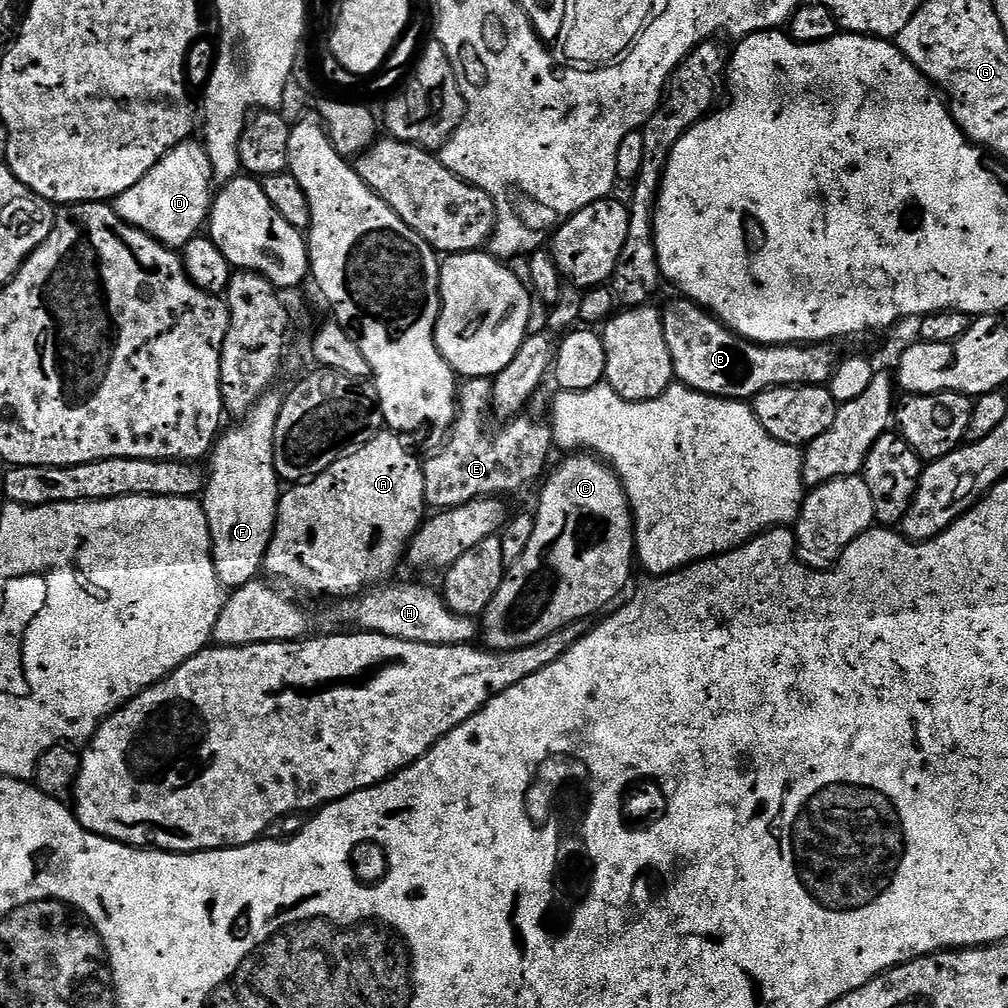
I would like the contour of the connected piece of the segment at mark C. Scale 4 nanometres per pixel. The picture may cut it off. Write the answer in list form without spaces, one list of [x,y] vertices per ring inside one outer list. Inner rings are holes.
[[[572,454],[564,459],[568,460],[562,461],[556,469],[553,467],[551,469],[551,472],[553,471],[552,477],[550,477],[550,472],[547,479],[543,481],[543,484],[545,484],[544,489],[540,492],[540,509],[535,509],[534,512],[536,518],[534,535],[530,538],[530,546],[526,546],[526,554],[522,554],[522,558],[518,558],[518,562],[505,571],[504,581],[498,590],[498,594],[494,594],[490,606],[484,611],[482,617],[482,640],[484,636],[485,641],[483,640],[483,643],[491,651],[505,652],[522,646],[530,646],[534,642],[546,638],[546,634],[554,634],[554,630],[562,630],[562,626],[570,626],[571,624],[587,621],[589,619],[587,616],[592,616],[595,612],[602,611],[627,586],[628,579],[632,576],[632,564],[634,568],[634,557],[636,555],[636,526],[632,519],[632,508],[628,505],[628,495],[624,492],[620,477],[603,460],[591,454]]]

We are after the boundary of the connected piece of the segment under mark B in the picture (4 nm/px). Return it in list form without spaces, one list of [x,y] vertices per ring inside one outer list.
[[[679,298],[673,304],[663,305],[662,311],[664,314],[664,329],[666,330],[666,346],[670,346],[670,358],[672,359],[672,370],[675,379],[681,384],[685,384],[687,388],[692,388],[695,392],[701,392],[707,396],[720,396],[724,400],[743,400],[745,402],[751,401],[753,396],[760,392],[765,392],[771,388],[778,386],[798,386],[799,384],[818,384],[821,386],[827,385],[831,381],[833,372],[838,367],[838,356],[831,352],[831,347],[823,344],[756,344],[752,340],[743,340],[741,336],[731,332],[727,326],[720,323],[715,316],[706,308],[701,308],[700,305],[687,298]]]

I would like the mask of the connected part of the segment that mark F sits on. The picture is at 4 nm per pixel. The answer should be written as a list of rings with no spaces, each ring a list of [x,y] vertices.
[[[270,390],[253,406],[251,412],[239,421],[237,428],[232,428],[217,439],[211,453],[212,472],[207,473],[202,493],[202,503],[206,522],[212,539],[212,557],[214,570],[225,589],[235,590],[246,586],[246,582],[257,579],[261,575],[266,550],[272,541],[276,529],[276,515],[282,495],[282,481],[276,475],[274,466],[274,430],[278,422],[278,414],[284,405],[284,396]]]

